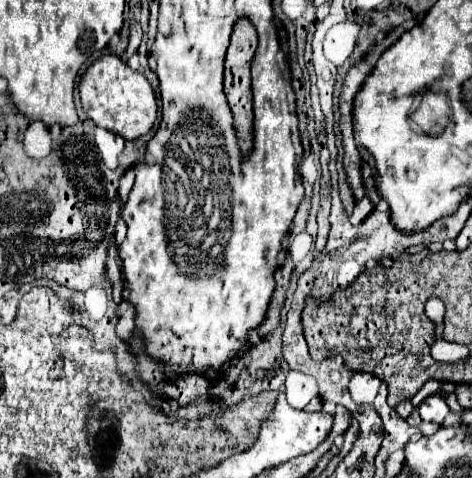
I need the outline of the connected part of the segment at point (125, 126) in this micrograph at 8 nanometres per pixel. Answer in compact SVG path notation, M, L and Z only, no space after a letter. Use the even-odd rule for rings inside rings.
M104 54L88 68L80 82L80 102L84 112L94 120L96 126L112 130L126 140L144 136L154 126L158 112L150 82L114 54Z

